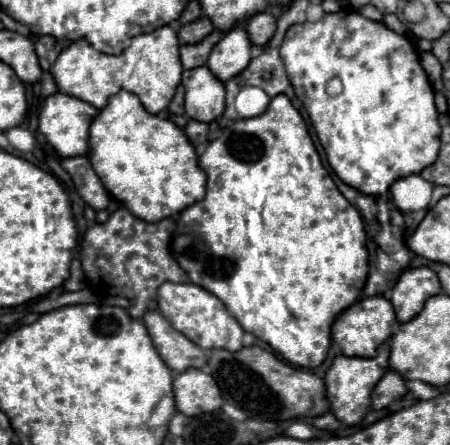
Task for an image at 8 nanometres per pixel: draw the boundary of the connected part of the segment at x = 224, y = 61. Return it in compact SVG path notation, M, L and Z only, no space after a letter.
M244 27L230 29L222 41L212 49L208 67L220 81L228 81L238 75L252 59L252 41Z

